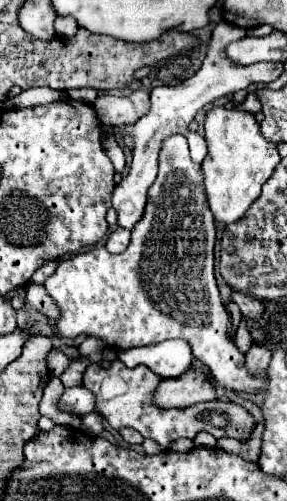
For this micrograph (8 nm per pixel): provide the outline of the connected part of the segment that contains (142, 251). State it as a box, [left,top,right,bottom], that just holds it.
[43,135,265,393]

